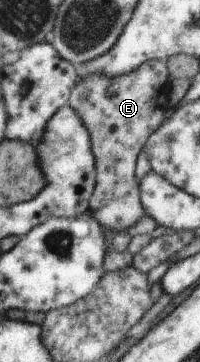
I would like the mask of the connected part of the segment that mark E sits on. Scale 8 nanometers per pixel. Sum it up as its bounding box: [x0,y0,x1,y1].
[67,59,167,232]

